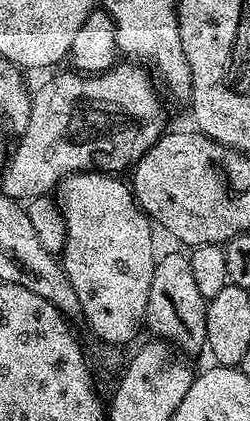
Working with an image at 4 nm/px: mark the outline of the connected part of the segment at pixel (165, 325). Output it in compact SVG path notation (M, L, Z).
M166 254L157 259L152 272L152 288L148 288L148 312L144 323L145 329L151 330L155 339L165 339L182 354L203 353L206 345L206 304L207 298L200 296L200 288L196 285L195 276L192 273L192 264L189 257L183 254Z

